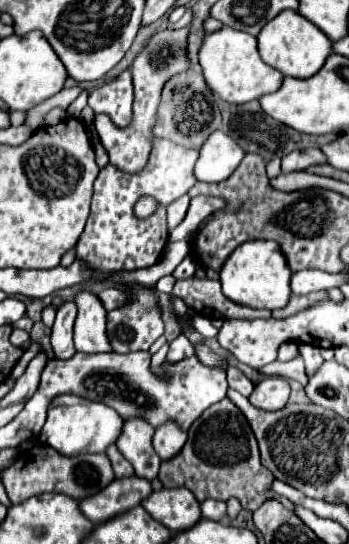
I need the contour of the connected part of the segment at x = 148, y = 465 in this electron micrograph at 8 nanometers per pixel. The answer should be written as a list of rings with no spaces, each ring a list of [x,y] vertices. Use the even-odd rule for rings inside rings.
[[[133,417],[131,421],[123,421],[123,433],[115,443],[125,459],[133,465],[135,475],[149,481],[157,477],[161,465],[161,459],[151,445],[153,431],[155,429],[147,425],[147,421],[139,421],[139,417]]]

